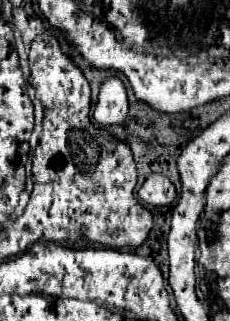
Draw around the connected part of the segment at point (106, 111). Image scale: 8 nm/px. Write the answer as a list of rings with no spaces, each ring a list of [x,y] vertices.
[[[116,77],[106,79],[94,109],[94,121],[106,127],[120,125],[126,121],[126,117],[128,117],[128,99],[122,81]]]

